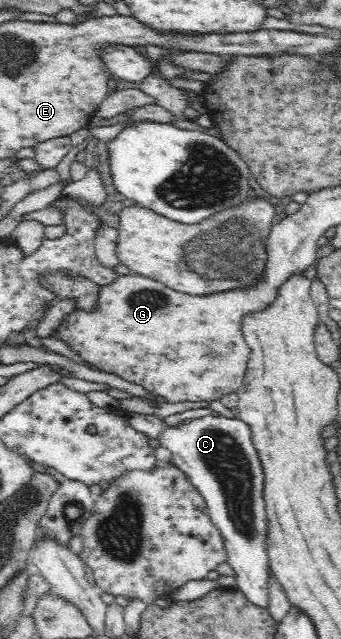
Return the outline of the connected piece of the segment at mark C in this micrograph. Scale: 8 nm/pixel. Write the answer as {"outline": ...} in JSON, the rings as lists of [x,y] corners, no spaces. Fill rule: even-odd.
{"outline":[[[220,411],[210,412],[208,417],[192,421],[186,425],[182,433],[180,427],[168,427],[160,418],[154,415],[130,414],[130,423],[134,429],[143,431],[148,439],[157,438],[162,446],[170,451],[180,451],[176,457],[176,467],[190,471],[186,473],[186,480],[193,486],[196,493],[200,493],[206,514],[210,522],[216,526],[222,546],[226,552],[226,563],[234,569],[236,585],[242,593],[256,605],[266,608],[266,587],[268,587],[268,556],[266,556],[266,510],[264,509],[264,472],[260,466],[258,452],[252,443],[250,427],[240,419],[228,419],[228,414]],[[220,413],[220,415],[214,415]],[[172,431],[180,431],[172,433]]]}

